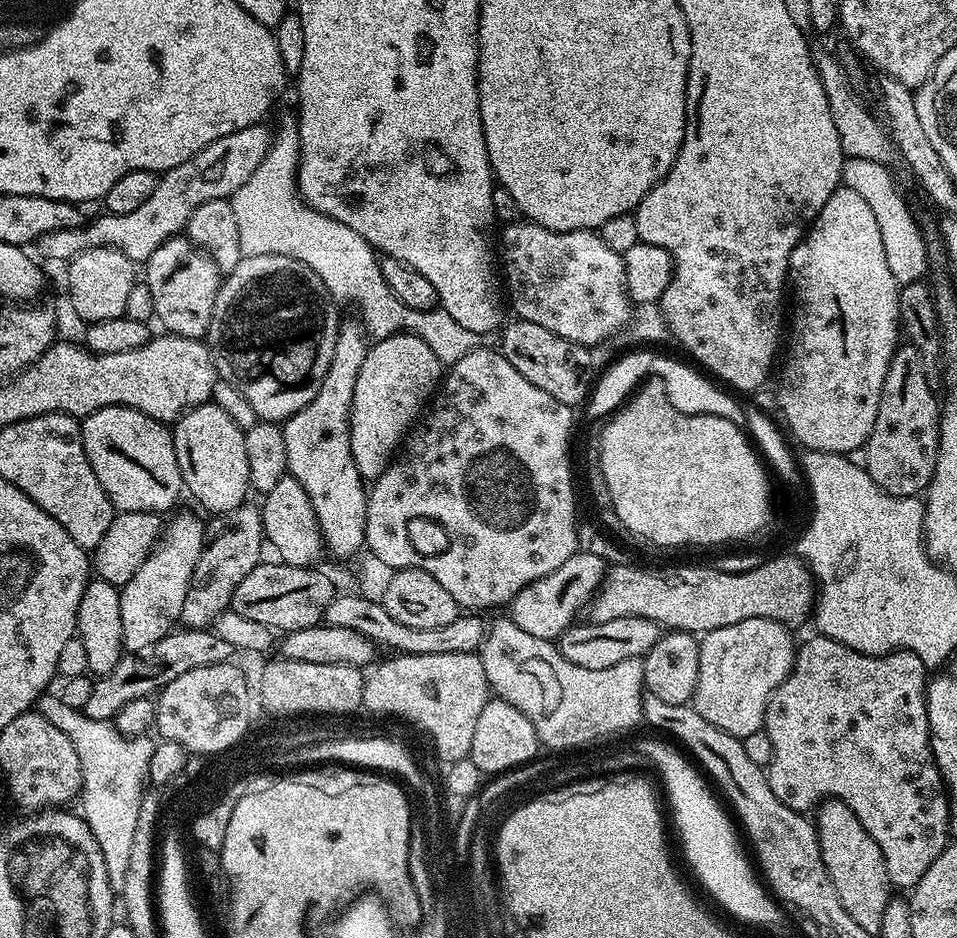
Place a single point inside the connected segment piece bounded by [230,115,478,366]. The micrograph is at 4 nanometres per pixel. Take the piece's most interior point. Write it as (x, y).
(272, 219)

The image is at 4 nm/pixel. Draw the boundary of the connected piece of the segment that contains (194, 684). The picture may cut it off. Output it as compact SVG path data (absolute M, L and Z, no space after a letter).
M233 661L215 663L188 670L181 677L160 690L156 698L155 729L165 740L176 741L194 756L214 755L226 752L226 744L234 743L238 736L247 737L250 726L250 690L245 672Z

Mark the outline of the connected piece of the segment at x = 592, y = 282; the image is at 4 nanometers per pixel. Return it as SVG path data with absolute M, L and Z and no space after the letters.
M531 222L509 224L503 230L505 232L501 234L500 240L498 236L498 260L502 265L511 311L513 308L519 319L546 326L546 330L585 346L600 344L610 339L615 332L620 334L627 329L634 305L628 299L624 285L624 258L621 253L610 250L599 234L592 230L555 232Z

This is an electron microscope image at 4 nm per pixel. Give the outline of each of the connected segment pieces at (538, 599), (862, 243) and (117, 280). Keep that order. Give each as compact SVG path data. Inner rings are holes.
M577 551L554 574L546 574L546 578L538 578L530 582L512 599L510 618L518 626L518 630L526 630L526 634L534 634L534 638L559 641L565 630L577 623L576 616L585 611L591 604L597 588L604 581L606 571L605 561L598 558L598 554L586 554Z
M846 187L837 188L834 194L830 194L830 198L826 198L826 206L822 206L822 210L817 214L815 220L812 221L809 229L805 232L802 239L796 243L794 250L790 254L788 259L788 280L790 281L790 288L793 288L796 291L796 317L792 320L792 337L787 337L786 340L786 352L788 348L788 357L784 360L784 369L780 372L780 389L776 392L776 400L780 403L780 412L784 415L783 423L786 425L788 423L787 431L790 433L792 431L791 439L801 444L801 449L811 450L814 452L839 452L841 454L852 454L852 451L857 448L857 450L863 449L868 442L868 435L872 433L872 427L874 426L874 418L878 414L878 402L880 401L880 395L882 394L882 382L886 382L886 370L890 366L890 358L896 353L898 347L898 339L896 340L896 335L899 337L901 335L901 321L900 321L900 312L899 312L899 296L900 288L896 283L894 274L890 274L890 265L886 262L886 249L882 247L882 234L878 230L878 221L874 219L874 214L870 210L870 205L867 204L865 200L862 199L854 190L850 190Z
M95 248L67 261L66 268L68 268L68 300L72 303L77 318L84 320L85 325L106 322L106 318L124 315L126 302L130 299L130 290L134 290L138 283L137 261L126 258L126 254L122 254L120 248Z

